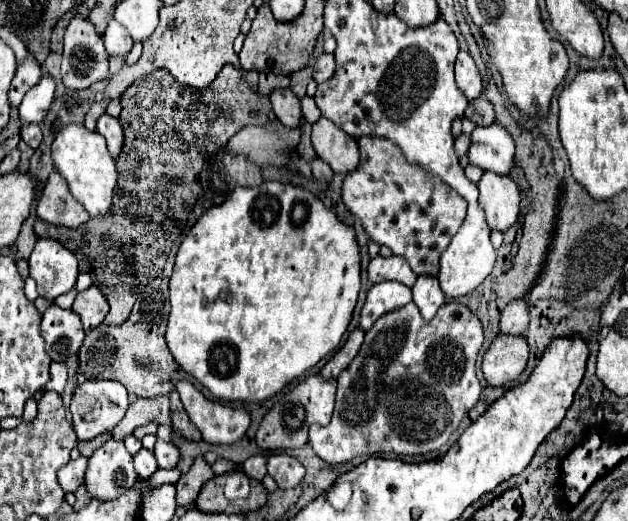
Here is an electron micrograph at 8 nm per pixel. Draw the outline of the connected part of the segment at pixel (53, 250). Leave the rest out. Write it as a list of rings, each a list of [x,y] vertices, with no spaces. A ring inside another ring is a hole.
[[[39,239],[31,257],[29,257],[29,273],[37,283],[39,295],[53,301],[55,297],[59,297],[59,295],[63,295],[75,287],[75,281],[79,275],[77,257],[55,239]]]

